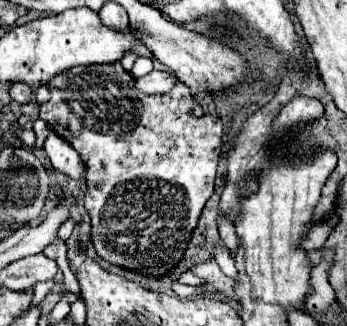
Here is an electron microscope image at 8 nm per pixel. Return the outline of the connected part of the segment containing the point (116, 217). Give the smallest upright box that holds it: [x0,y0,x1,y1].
[40,62,222,278]

